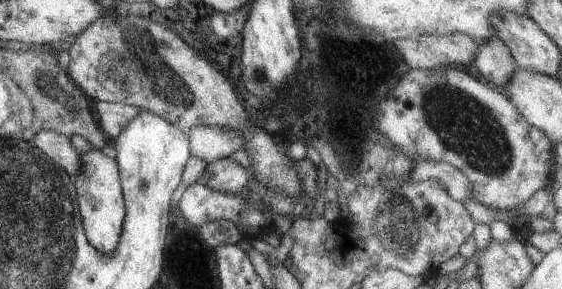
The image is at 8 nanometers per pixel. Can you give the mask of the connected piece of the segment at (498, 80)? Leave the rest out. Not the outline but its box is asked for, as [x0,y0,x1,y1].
[471,36,517,87]

